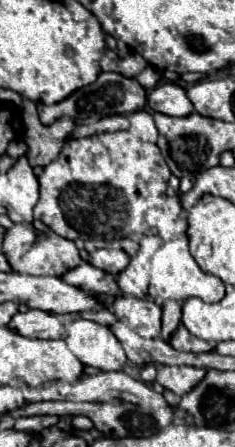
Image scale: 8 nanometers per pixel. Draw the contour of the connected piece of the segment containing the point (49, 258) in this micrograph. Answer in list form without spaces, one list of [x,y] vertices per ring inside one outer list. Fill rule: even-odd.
[[[48,234],[44,238],[36,240],[32,244],[32,248],[20,258],[18,270],[24,272],[24,274],[34,274],[34,276],[40,276],[40,274],[44,274],[44,276],[62,276],[66,270],[72,270],[72,268],[76,268],[80,264],[82,264],[80,252],[78,252],[78,248],[76,248],[76,244],[72,240]]]

